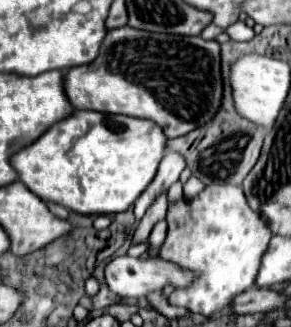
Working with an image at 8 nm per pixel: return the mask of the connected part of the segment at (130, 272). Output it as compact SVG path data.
M119 256L113 258L105 268L105 284L121 298L141 298L155 290L163 290L167 284L173 288L185 288L191 286L195 278L195 272L185 270L177 266L175 262L167 262L161 256L147 256L147 258L131 258L131 256Z

